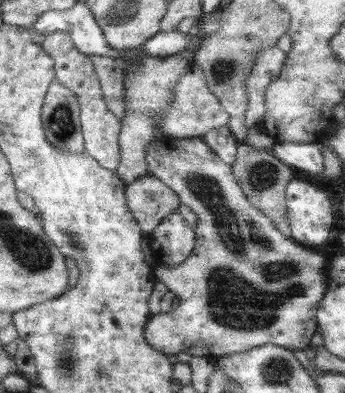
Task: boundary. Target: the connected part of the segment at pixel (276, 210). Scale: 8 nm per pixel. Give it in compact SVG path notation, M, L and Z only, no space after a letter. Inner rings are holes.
M238 142L236 160L231 165L231 169L239 182L240 188L252 201L252 205L256 205L264 215L272 219L276 228L284 236L291 238L285 201L286 186L293 179L292 170L289 166L267 151L255 150L252 146Z

